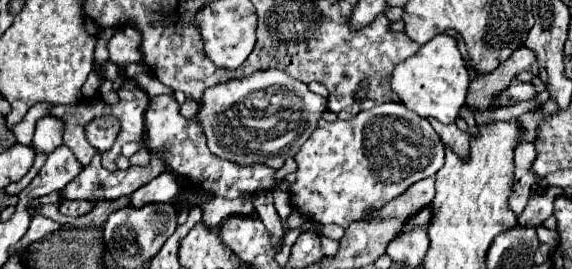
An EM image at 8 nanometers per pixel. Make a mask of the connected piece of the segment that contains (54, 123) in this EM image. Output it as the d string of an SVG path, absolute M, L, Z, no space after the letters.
M42 117L36 123L36 133L32 139L32 149L36 153L52 153L58 145L62 145L62 131L64 123L56 117Z

